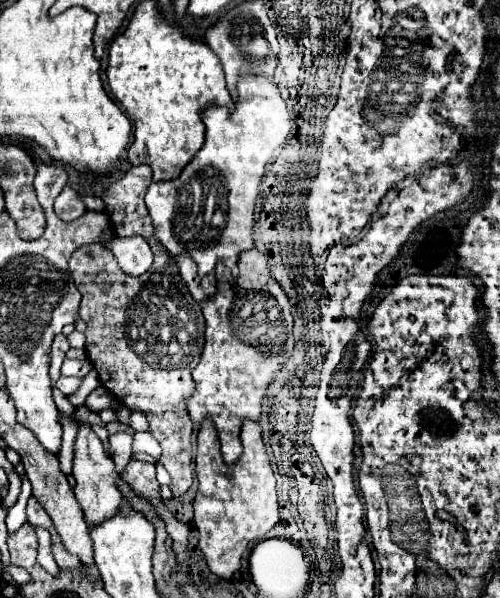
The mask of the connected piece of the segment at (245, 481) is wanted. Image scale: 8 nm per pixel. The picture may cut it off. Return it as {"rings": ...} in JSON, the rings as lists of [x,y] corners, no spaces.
{"rings":[[[205,421],[199,427],[197,441],[199,447],[195,457],[195,473],[199,479],[199,491],[195,495],[193,509],[195,525],[199,529],[199,547],[205,555],[211,573],[215,573],[221,579],[231,579],[239,571],[241,557],[249,543],[265,537],[265,533],[273,529],[273,525],[279,521],[275,477],[271,471],[269,457],[265,453],[259,423],[243,423],[243,455],[233,467],[227,467],[221,457],[219,439],[211,421]]]}

